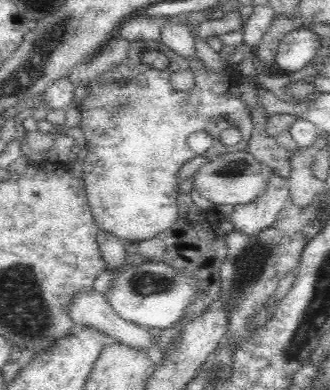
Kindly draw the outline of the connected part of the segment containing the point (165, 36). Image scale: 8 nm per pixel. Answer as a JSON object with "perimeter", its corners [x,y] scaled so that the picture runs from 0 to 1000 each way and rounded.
{"perimeter":[[[500,44],[485,79],[488,118],[527,128],[564,156],[600,154],[591,138],[588,95],[564,64],[515,54]]]}

